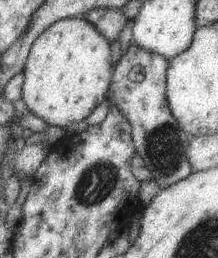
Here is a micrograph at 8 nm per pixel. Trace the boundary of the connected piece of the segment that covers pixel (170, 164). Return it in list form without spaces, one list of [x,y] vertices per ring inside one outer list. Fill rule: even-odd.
[[[130,42],[112,71],[107,93],[109,101],[114,102],[127,119],[134,152],[141,157],[159,190],[192,173],[185,156],[189,137],[179,130],[166,101],[166,68],[167,61],[163,57],[148,53]]]

